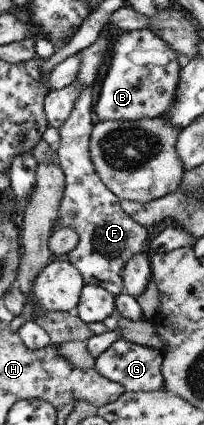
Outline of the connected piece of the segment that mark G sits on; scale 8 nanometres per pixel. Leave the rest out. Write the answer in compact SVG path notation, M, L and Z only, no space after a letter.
M119 337L109 349L96 354L95 369L108 380L121 384L125 392L150 392L164 389L164 377L161 371L163 360L162 351Z

